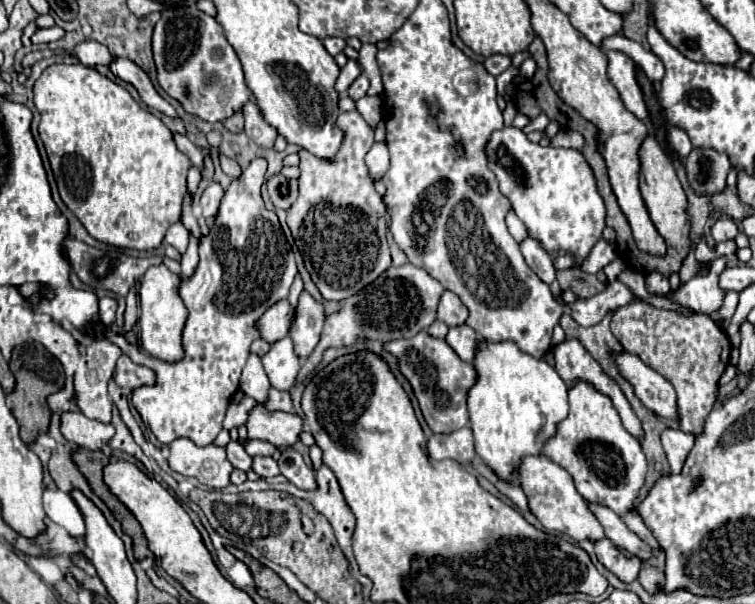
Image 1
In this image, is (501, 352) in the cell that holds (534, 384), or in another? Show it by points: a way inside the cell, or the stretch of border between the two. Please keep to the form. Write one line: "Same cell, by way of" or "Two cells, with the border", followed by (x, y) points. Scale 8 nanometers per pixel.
Same cell, by way of (511, 384)

